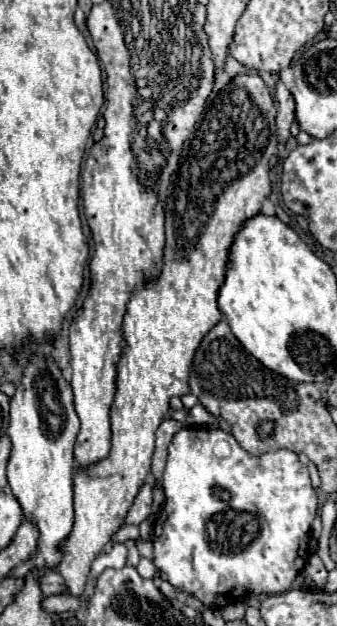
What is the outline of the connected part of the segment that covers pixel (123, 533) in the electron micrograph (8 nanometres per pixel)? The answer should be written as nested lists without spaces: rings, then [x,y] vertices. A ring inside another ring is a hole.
[[[122,526],[112,534],[112,540],[102,548],[102,554],[108,554],[114,544],[126,542],[126,540],[136,540],[138,538],[138,526]]]

